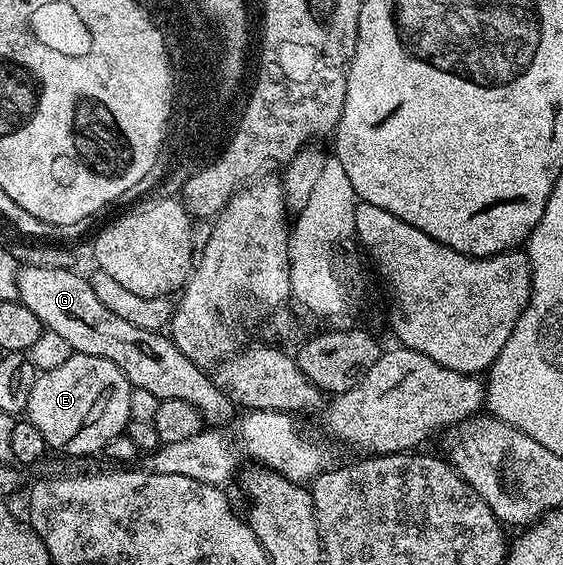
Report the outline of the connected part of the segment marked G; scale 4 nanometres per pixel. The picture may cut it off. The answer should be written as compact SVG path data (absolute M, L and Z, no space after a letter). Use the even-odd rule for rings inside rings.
M21 267L16 276L17 299L35 317L39 317L42 328L47 331L54 331L63 336L67 345L71 345L74 353L79 355L90 355L91 357L103 357L111 361L111 365L119 365L119 369L129 378L130 383L139 389L147 389L147 393L155 393L157 399L174 399L175 401L187 401L195 405L195 409L200 413L202 420L210 428L221 429L234 422L233 414L235 408L222 391L213 381L213 376L206 368L195 365L189 357L183 357L183 353L173 344L172 338L168 334L151 329L138 329L136 325L130 325L128 321L123 321L119 313L111 313L103 301L95 293L92 282L85 279L77 271L67 269L43 269L42 267Z

